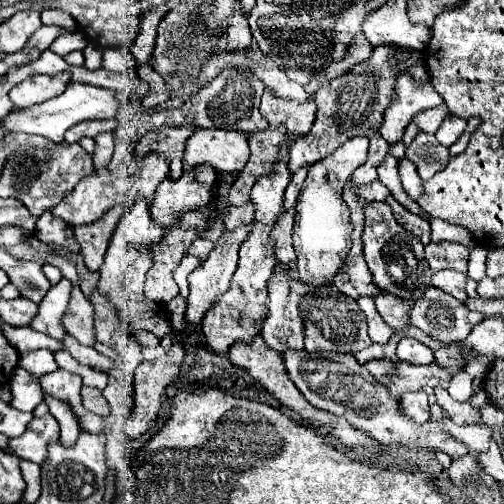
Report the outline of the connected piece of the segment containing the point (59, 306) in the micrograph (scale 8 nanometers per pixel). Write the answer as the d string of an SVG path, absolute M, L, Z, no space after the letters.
M62 279L54 287L50 287L39 304L37 316L28 326L33 330L62 340L68 334L62 325L62 317L66 313L70 289L72 289L72 283L68 283L66 279Z

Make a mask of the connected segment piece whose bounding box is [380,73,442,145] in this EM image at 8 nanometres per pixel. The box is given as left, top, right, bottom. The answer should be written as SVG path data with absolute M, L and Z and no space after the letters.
M402 73L400 81L396 81L396 105L390 105L384 113L384 123L380 127L380 135L390 143L398 143L404 135L406 125L418 115L420 111L432 109L442 105L442 97L432 89L432 85L418 83L412 79L410 73Z

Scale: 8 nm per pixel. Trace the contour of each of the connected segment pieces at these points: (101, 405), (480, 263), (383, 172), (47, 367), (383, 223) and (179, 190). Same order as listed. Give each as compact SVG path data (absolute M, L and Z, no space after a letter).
M82 387L82 405L96 415L110 415L108 401L104 401L104 395L100 389Z
M480 245L476 246L471 253L468 264L468 273L476 282L483 279L486 275L486 255L488 253L487 248Z
M386 155L386 159L378 165L378 175L380 175L380 181L388 187L390 195L392 195L400 205L404 205L404 207L406 207L410 213L414 213L414 215L420 215L420 217L424 217L424 219L430 219L430 215L424 213L424 209L404 193L404 189L402 189L402 185L400 185L400 177L398 177L398 161L396 161L392 155Z
M36 349L36 351L26 351L20 355L18 361L20 367L24 367L32 377L42 377L46 373L52 373L58 369L54 361L54 353L48 349Z
M376 201L366 205L366 229L362 241L364 257L376 287L396 293L398 297L404 297L408 301L416 301L422 297L424 289L428 287L428 277L432 277L432 269L428 269L428 263L424 261L424 245L418 237L414 237L396 223L388 205Z
M196 165L182 173L180 179L166 177L150 203L152 219L166 229L172 229L180 211L194 211L204 207L212 199L212 187L216 183L216 169L212 165Z

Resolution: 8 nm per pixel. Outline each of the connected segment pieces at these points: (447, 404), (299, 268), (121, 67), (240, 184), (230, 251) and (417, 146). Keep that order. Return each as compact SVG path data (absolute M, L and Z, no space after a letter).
M442 391L442 396L437 394L437 403L442 405L442 409L450 415L450 419L456 423L456 425L472 425L472 421L482 421L482 417L474 411L472 411L472 419L470 419L470 403L460 403L460 401L454 401L448 391Z
M320 161L310 167L308 177L302 185L302 191L296 201L296 219L294 219L294 249L296 249L296 277L310 285L322 287L332 281L336 271L342 267L344 257L352 247L352 223L342 191L348 185L342 183L334 173L330 173Z
M114 47L114 49L104 49L102 67L110 69L110 71L124 73L124 71L132 71L136 67L136 61L132 59L132 55L128 51Z
M284 125L266 127L266 129L252 133L250 159L244 165L244 169L240 171L228 197L224 197L224 201L228 205L244 205L248 201L248 191L256 183L256 179L262 177L272 167L272 161L276 161L278 149L284 143L284 133L286 133Z
M252 223L250 225L244 225L244 227L236 227L232 231L224 231L224 235L218 239L218 243L214 245L214 249L210 251L206 263L202 267L198 267L190 277L190 295L188 295L188 321L190 323L198 323L204 313L208 311L208 305L212 305L212 297L220 297L220 293L224 293L230 285L230 277L232 273L236 271L236 265L238 265L238 247L242 245L242 241L246 239L246 235L250 233L252 229Z
M422 131L416 135L412 145L408 145L406 157L416 165L416 171L422 181L428 181L430 177L434 177L450 161L448 147L440 145L434 135L428 135Z

